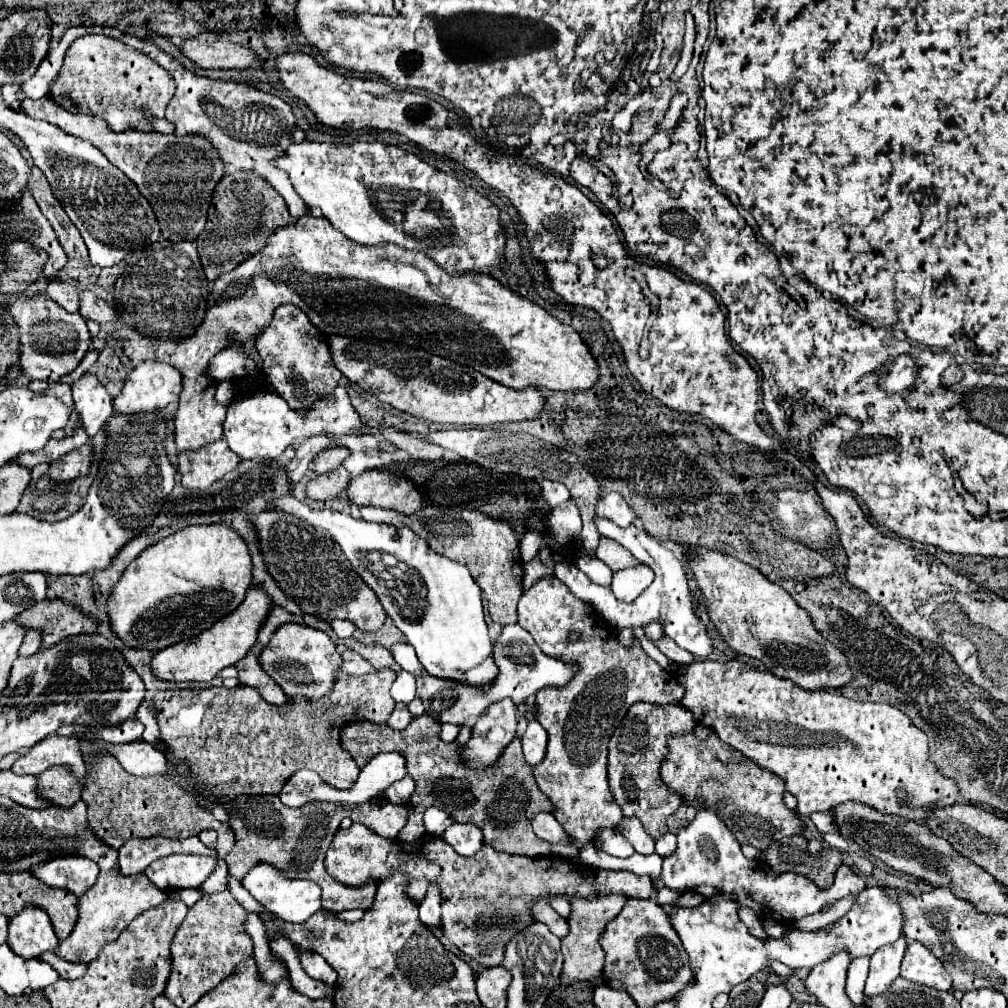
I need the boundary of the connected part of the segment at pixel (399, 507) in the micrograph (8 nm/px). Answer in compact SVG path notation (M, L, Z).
M379 469L351 479L345 489L345 499L355 505L393 509L405 515L413 515L423 507L423 499L409 479Z

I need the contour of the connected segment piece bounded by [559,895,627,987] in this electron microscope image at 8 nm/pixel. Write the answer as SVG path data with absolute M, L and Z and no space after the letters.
M601 895L597 899L573 899L571 901L571 915L567 917L569 933L561 939L561 951L565 957L563 971L559 985L567 987L573 981L591 981L601 977L605 951L599 945L599 937L605 931L605 925L623 909L627 897L625 895Z

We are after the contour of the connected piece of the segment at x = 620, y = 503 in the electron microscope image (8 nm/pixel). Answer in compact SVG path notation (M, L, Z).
M603 491L597 505L595 505L595 517L607 517L611 521L617 521L619 527L629 527L631 523L637 523L637 515L629 509L625 499L619 493Z

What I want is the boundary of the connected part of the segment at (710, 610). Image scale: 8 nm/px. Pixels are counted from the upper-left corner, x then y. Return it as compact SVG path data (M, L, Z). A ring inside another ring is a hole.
M689 547L689 569L697 581L699 593L703 597L701 603L703 603L711 623L715 625L717 633L723 637L723 641L733 651L761 661L773 675L791 679L803 689L811 689L811 691L825 689L825 687L839 689L851 681L853 673L847 667L845 655L815 631L809 613L803 611L787 591L783 591L781 587L771 583L757 569L749 567L747 563L743 563L735 557L723 555L719 551L709 551L705 547Z

